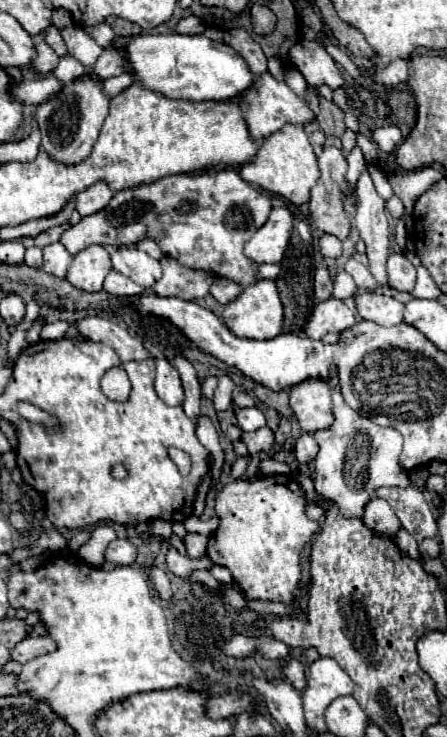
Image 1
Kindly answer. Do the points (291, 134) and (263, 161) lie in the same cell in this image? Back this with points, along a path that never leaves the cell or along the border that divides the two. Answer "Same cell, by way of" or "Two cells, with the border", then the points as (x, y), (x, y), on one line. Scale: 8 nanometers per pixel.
Same cell, by way of (276, 148)

